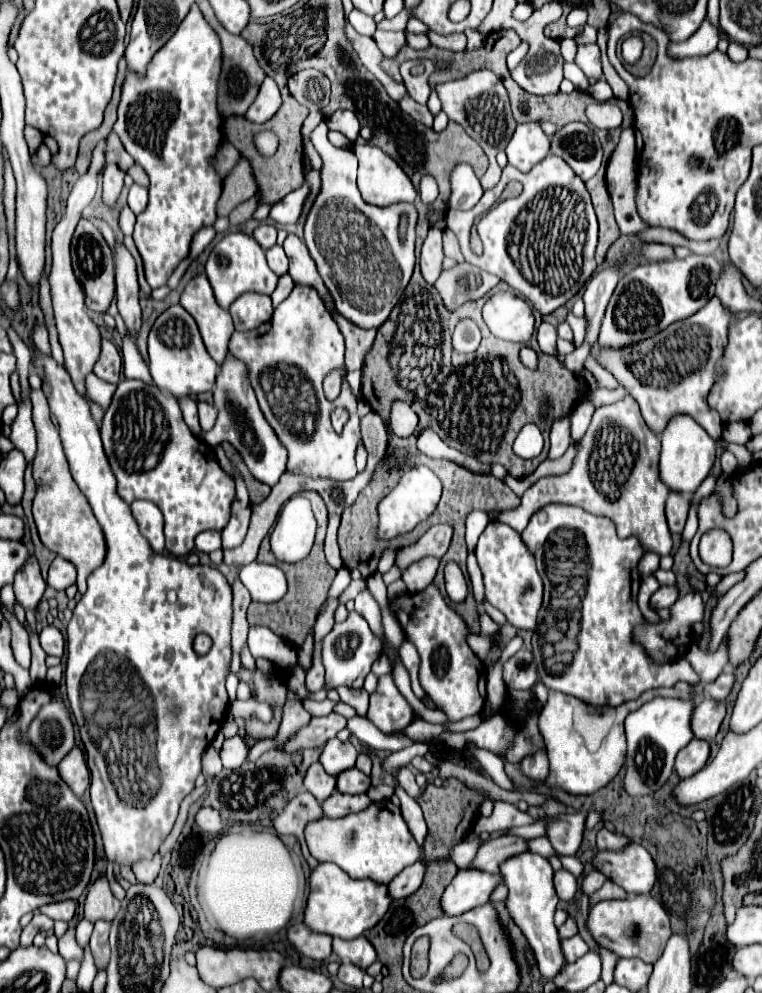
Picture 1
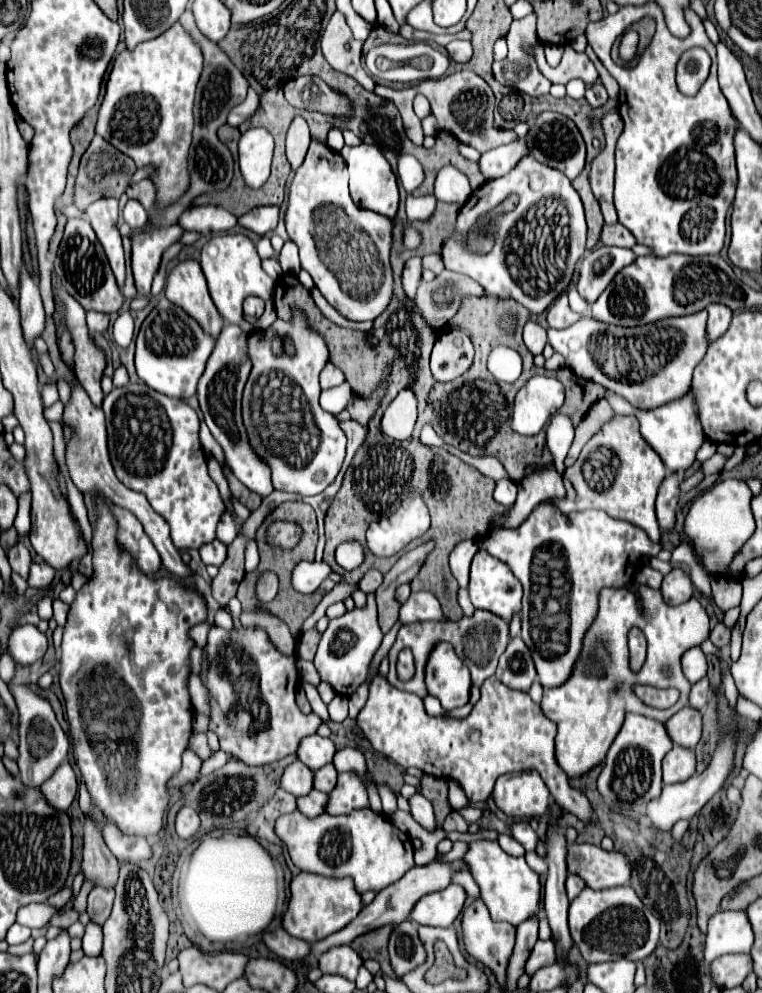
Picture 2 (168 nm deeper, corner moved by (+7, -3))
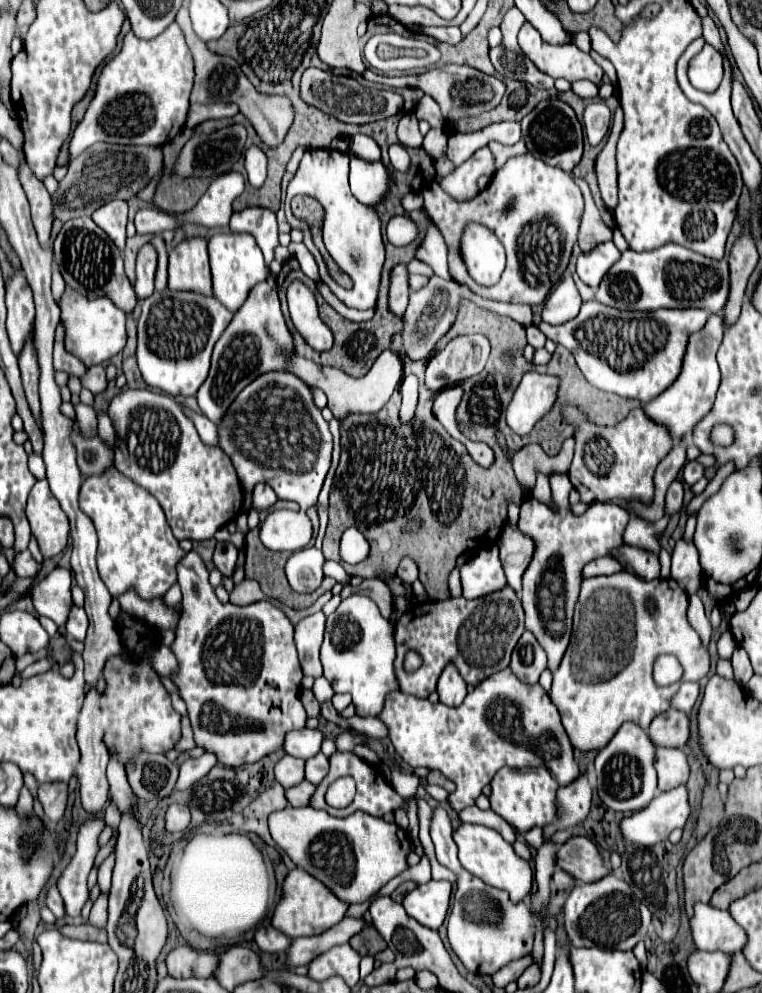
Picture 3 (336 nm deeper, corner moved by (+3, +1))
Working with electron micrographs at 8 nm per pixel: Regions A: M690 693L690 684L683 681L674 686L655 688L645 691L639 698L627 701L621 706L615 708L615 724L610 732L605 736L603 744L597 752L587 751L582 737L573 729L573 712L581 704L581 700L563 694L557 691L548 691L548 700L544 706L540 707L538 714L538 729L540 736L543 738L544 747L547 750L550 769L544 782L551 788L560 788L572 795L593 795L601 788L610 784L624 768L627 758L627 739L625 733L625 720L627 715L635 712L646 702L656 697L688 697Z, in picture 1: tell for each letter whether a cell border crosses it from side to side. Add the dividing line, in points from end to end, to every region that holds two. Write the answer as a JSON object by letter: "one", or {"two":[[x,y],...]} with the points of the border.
{"A":"one"}

